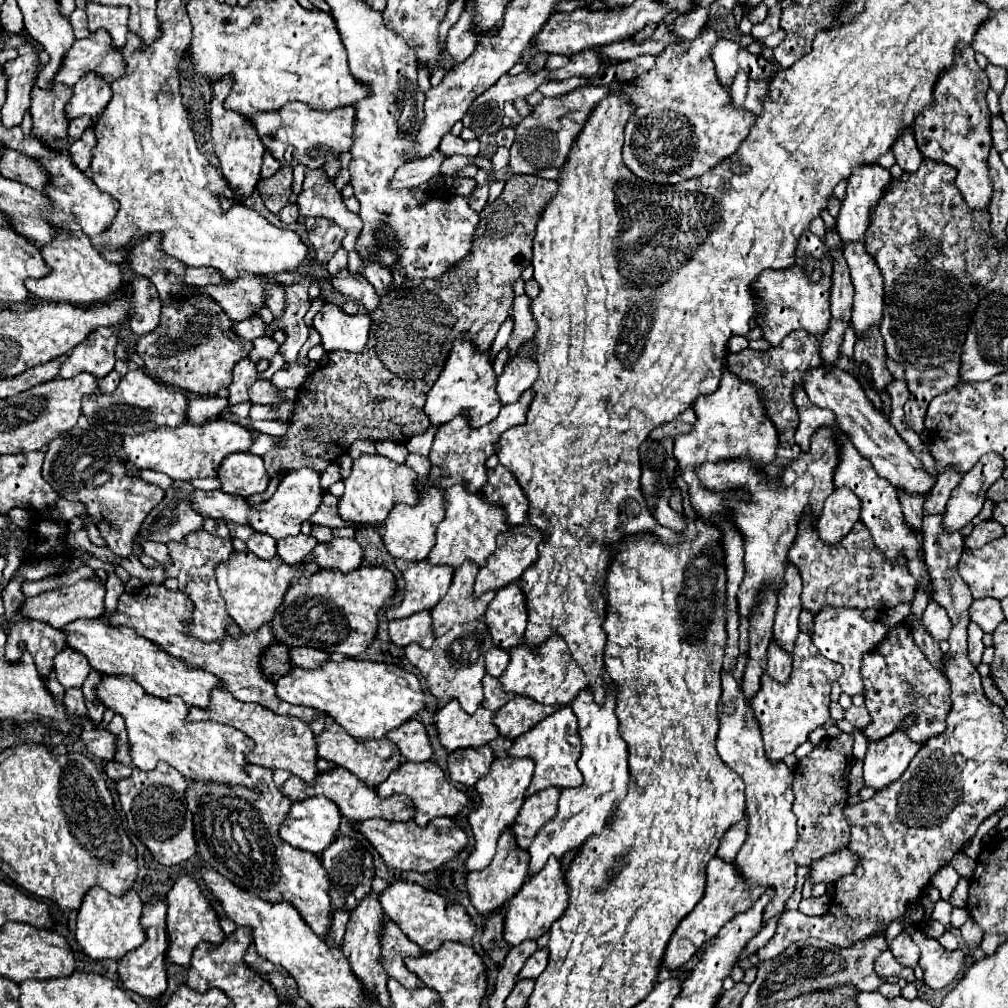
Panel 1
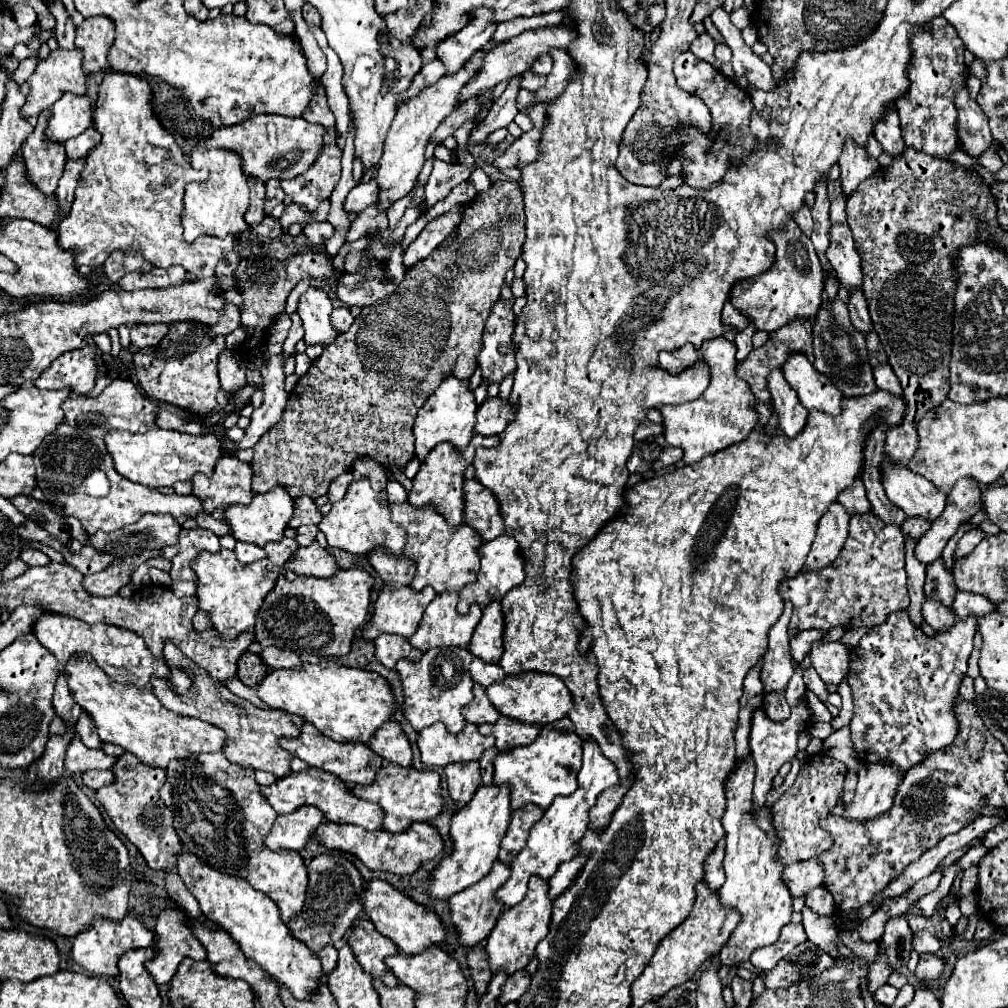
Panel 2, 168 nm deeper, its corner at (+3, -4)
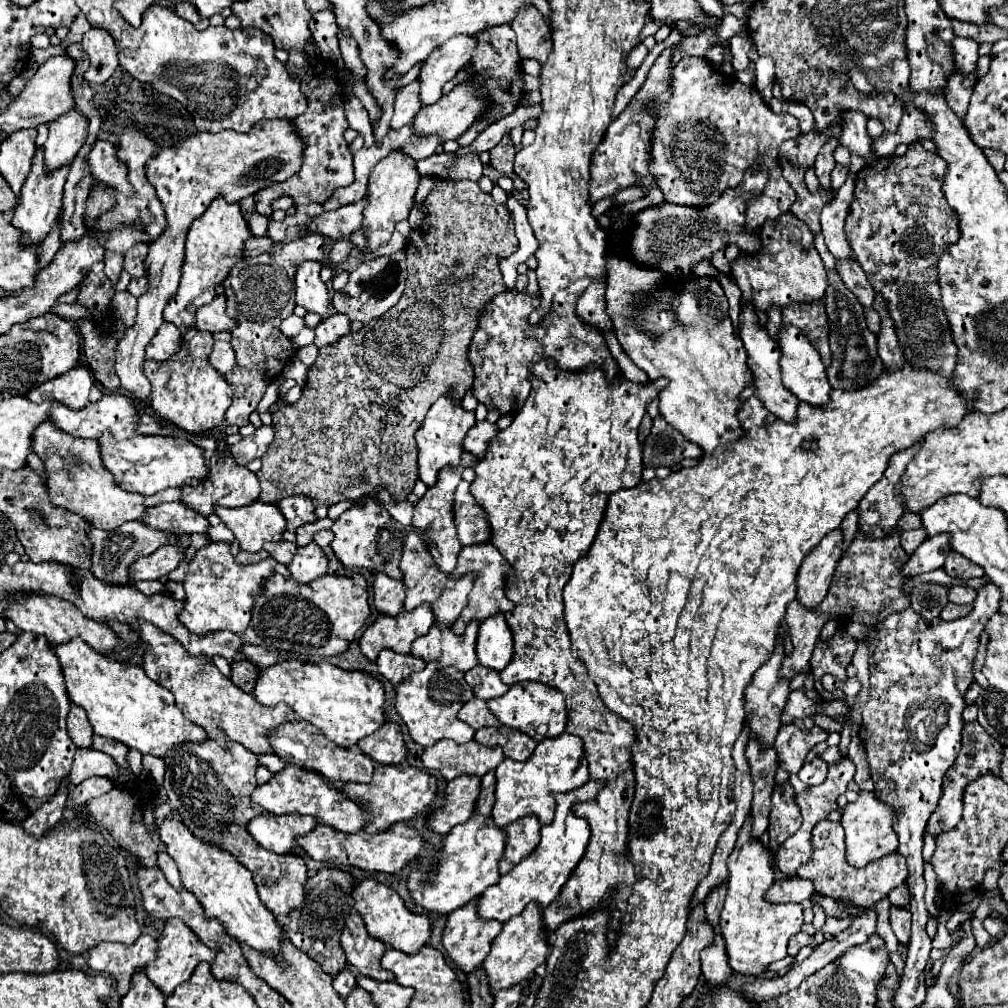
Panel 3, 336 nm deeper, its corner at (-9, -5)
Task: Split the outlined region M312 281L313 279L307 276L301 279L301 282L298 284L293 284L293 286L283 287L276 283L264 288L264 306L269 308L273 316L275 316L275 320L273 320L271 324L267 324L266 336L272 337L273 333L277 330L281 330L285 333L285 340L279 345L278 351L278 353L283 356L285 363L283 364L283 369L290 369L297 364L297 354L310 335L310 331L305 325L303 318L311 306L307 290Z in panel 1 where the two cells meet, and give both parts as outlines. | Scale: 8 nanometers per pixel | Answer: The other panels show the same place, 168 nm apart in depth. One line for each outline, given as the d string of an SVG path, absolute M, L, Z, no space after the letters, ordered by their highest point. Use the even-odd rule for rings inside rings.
M307 276L298 284L284 287L284 311L266 327L266 336L269 337L272 337L277 330L285 333L285 340L279 345L278 351L285 363L283 369L290 369L297 364L297 354L310 335L303 318L311 306L307 290L312 281L313 279Z
M278 283L264 288L264 306L269 308L275 317L281 316L281 313L284 311L284 296L284 287Z

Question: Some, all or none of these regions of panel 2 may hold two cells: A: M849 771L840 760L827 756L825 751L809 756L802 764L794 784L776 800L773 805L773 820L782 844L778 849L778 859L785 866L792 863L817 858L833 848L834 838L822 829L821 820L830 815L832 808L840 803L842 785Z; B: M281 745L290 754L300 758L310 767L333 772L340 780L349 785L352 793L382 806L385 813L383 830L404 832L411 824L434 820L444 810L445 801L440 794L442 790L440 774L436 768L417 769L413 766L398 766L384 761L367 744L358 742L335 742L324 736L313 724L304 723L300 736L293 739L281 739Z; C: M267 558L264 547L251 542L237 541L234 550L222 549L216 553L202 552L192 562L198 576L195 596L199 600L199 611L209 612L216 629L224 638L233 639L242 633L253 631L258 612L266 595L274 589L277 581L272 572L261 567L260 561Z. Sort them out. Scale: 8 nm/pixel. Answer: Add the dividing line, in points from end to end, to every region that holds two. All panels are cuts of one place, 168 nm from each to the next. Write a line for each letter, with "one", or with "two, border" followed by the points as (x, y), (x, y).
A: one
B: two, border (385, 761), (377, 770), (375, 778), (371, 783), (357, 784), (351, 787)
C: two, border (232, 551), (242, 563), (259, 561)

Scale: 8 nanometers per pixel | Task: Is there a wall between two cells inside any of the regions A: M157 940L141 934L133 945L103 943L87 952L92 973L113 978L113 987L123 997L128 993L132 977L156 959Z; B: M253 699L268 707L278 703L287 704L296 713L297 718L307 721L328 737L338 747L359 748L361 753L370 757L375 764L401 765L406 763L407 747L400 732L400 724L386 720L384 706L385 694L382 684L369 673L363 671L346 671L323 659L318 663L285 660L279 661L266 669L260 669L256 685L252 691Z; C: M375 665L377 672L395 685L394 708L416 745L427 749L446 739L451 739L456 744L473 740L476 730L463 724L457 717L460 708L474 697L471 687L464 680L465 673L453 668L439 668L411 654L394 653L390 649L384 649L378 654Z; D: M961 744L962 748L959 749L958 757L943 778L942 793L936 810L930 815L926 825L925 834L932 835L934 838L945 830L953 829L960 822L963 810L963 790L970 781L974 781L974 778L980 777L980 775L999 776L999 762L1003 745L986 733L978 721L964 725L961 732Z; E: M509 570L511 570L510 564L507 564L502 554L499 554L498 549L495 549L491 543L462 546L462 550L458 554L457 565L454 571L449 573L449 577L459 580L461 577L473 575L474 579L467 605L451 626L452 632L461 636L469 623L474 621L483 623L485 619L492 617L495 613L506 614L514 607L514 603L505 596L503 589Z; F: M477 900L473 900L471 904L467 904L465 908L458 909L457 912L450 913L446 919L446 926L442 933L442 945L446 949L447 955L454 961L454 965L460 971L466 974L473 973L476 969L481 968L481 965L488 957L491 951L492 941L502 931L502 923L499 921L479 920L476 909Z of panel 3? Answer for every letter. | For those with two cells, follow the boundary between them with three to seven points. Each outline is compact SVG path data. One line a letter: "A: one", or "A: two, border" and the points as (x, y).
A: one
B: two, border (387, 720), (369, 735), (364, 736), (356, 746)
C: two, border (426, 663), (423, 668), (417, 670), (406, 680), (395, 686)
D: one
E: one
F: one

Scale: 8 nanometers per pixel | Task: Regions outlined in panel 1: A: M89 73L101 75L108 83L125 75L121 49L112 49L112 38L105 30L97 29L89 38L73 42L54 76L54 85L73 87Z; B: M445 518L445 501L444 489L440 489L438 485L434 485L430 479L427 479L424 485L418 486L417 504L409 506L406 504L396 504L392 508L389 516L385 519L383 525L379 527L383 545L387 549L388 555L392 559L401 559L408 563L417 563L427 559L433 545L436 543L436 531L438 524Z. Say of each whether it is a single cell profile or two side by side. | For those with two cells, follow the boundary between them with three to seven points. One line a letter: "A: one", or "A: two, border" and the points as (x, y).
A: one
B: one

